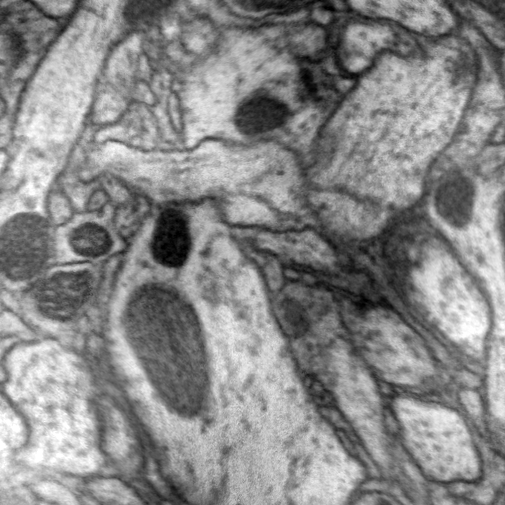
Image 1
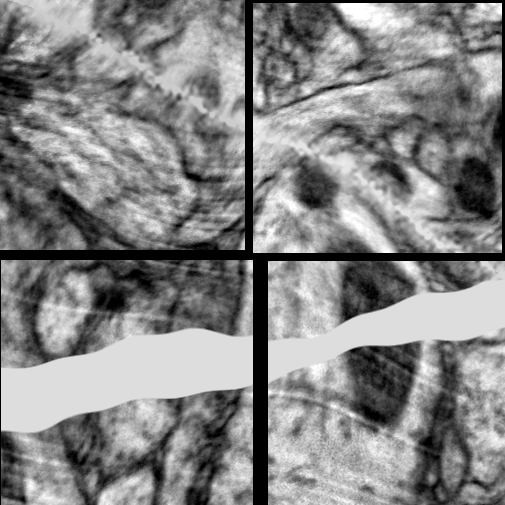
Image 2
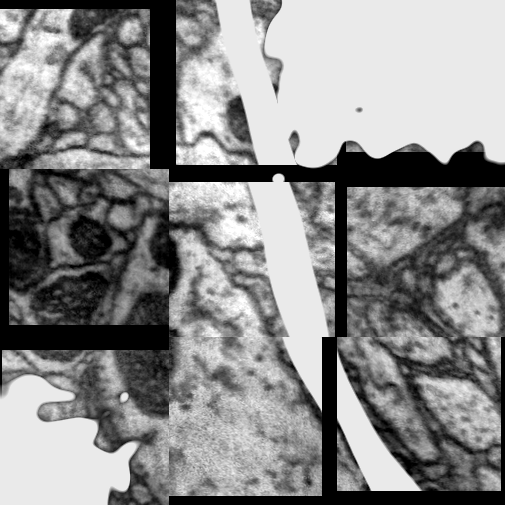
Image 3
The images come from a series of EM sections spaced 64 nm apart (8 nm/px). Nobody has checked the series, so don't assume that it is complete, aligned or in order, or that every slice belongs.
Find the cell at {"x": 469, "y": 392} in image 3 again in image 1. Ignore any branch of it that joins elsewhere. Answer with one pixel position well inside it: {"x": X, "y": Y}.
{"x": 436, "y": 438}

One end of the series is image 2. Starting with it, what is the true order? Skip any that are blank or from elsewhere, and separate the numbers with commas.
2, 3, 1

